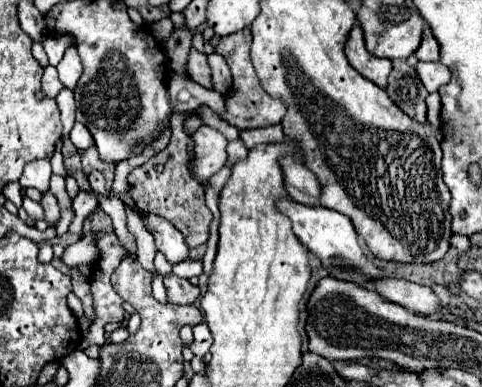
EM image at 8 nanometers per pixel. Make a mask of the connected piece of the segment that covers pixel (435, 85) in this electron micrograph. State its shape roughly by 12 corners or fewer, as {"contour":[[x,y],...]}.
{"contour":[[417,63],[417,73],[429,93],[449,83],[443,63]]}

